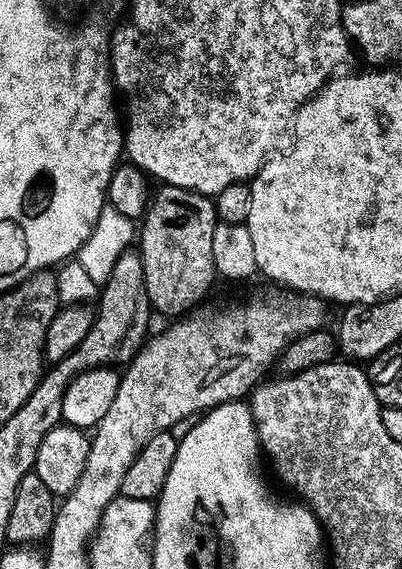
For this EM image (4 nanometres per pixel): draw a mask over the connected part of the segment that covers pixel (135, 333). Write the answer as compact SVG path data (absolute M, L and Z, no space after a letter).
M129 250L123 252L118 258L118 262L114 262L114 270L110 270L110 278L99 289L100 292L100 308L96 312L96 321L92 323L92 328L86 334L86 338L82 338L82 342L77 346L75 352L62 361L63 367L69 368L69 373L75 374L86 368L95 368L103 365L105 362L116 362L112 360L123 360L128 362L137 353L137 349L144 344L146 337L149 335L148 323L154 319L152 311L152 303L148 301L146 294L146 278L142 270L142 258L139 251Z

